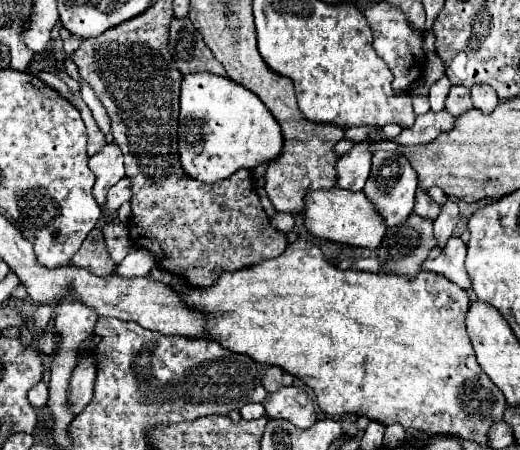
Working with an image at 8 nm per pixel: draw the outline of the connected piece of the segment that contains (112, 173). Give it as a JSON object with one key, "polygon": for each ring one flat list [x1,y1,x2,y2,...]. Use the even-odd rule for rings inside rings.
{"polygon":[[116,143,104,145,100,153,90,157,88,161,92,173,96,175,96,185,94,185,94,199,98,201,100,209,106,207,106,193,110,187,114,187,122,177,124,177,124,161,122,153]]}

